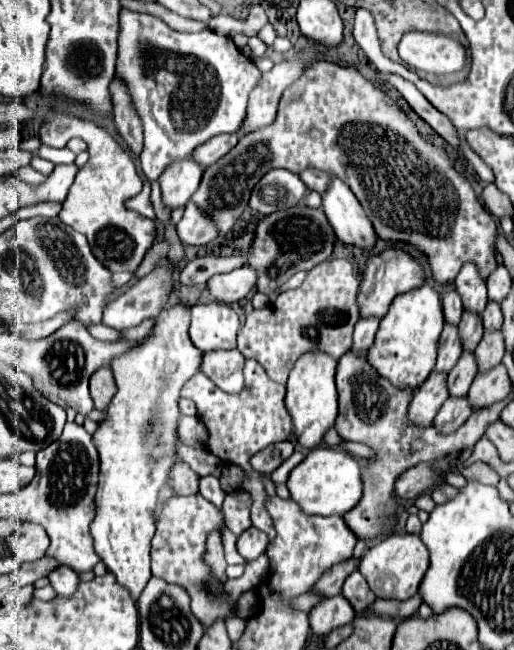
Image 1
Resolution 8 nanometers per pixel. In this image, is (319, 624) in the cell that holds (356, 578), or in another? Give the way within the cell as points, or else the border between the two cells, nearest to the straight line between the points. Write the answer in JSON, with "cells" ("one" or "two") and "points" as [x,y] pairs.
{"cells":"two","points":[[341,593],[342,596],[344,596],[344,598],[348,600],[348,602],[352,605],[352,608],[354,608],[357,615]]}

